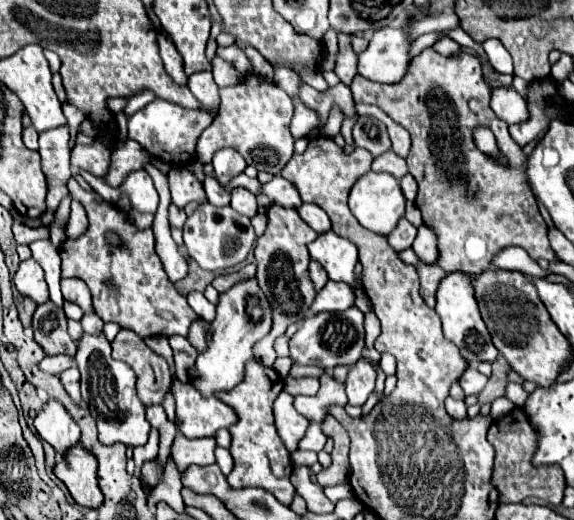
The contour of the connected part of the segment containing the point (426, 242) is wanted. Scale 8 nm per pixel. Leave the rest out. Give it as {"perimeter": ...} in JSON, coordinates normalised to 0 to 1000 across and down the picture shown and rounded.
{"perimeter":[[[740,435],[730,438],[730,450],[720,465],[720,481],[737,508],[754,508],[761,500],[761,465],[754,450],[747,450],[747,438]]]}

